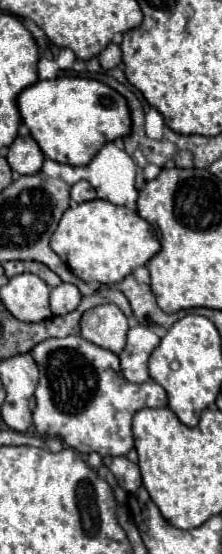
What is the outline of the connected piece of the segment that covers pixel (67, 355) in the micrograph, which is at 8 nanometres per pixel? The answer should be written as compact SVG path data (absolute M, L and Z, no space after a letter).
M68 335L62 339L46 339L38 343L32 351L34 361L40 367L40 381L36 387L36 409L34 409L34 427L44 437L60 437L64 445L80 451L80 453L100 453L104 455L126 455L134 447L132 439L132 417L136 411L144 407L166 407L166 391L154 383L130 383L124 379L120 371L118 355L112 351L106 351L80 335Z

